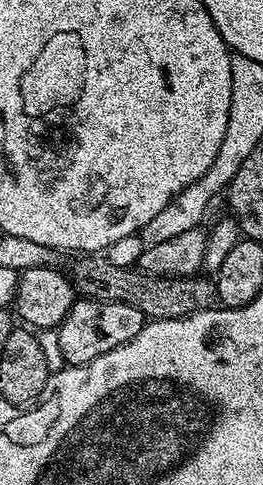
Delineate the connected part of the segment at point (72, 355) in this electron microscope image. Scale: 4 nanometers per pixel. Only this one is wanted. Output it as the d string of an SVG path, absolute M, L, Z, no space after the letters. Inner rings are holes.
M76 298L72 302L72 308L57 327L61 356L65 364L73 368L82 364L91 364L97 358L101 358L101 354L109 354L109 350L117 350L117 346L125 346L133 338L137 338L144 323L142 310L125 302Z

